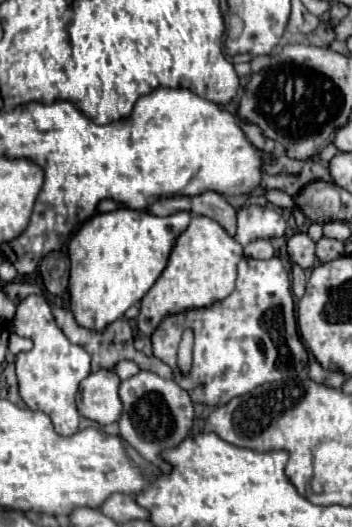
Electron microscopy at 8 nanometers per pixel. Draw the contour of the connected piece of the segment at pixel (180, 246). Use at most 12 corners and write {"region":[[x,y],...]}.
{"region":[[193,216],[141,300],[139,332],[235,286],[241,244]]}

